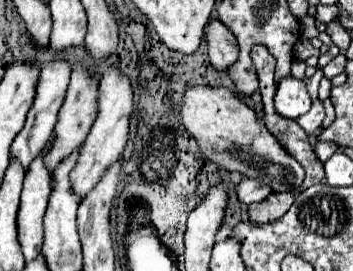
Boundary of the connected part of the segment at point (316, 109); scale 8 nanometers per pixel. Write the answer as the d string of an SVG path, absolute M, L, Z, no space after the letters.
M314 101L314 103L312 103L312 109L310 109L306 115L302 115L300 119L296 119L296 121L298 121L298 125L300 125L308 135L314 135L314 133L318 133L318 129L322 127L322 119L324 119L324 107L322 107L320 101Z

